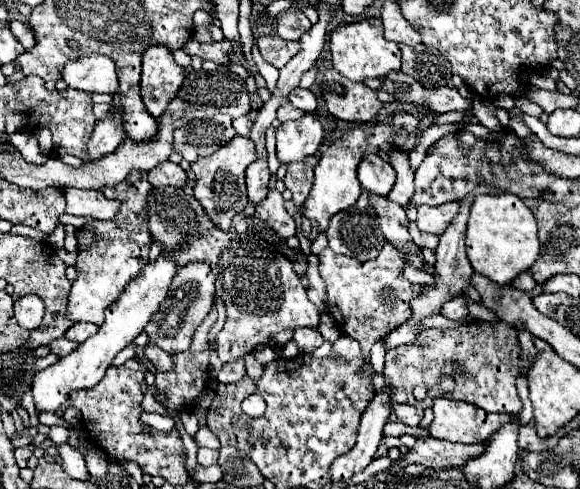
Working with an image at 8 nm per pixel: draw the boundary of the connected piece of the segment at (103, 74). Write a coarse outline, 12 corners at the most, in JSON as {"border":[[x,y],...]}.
{"border":[[88,55],[62,69],[68,87],[88,93],[116,93],[116,65]]}

